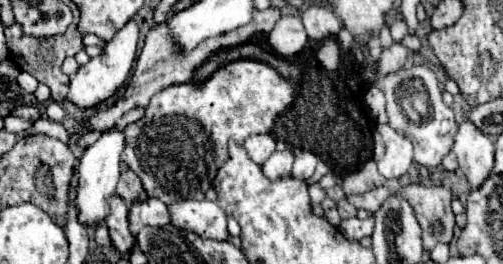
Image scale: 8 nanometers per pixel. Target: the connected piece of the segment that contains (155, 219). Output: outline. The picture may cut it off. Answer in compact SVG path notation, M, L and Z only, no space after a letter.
M147 198L145 202L135 200L129 208L129 230L133 236L143 226L165 226L169 224L169 212L167 206L157 198Z

